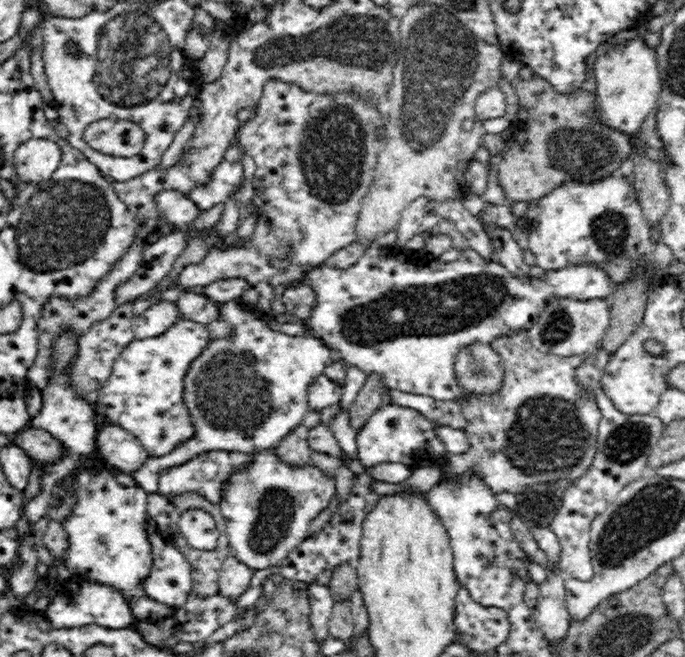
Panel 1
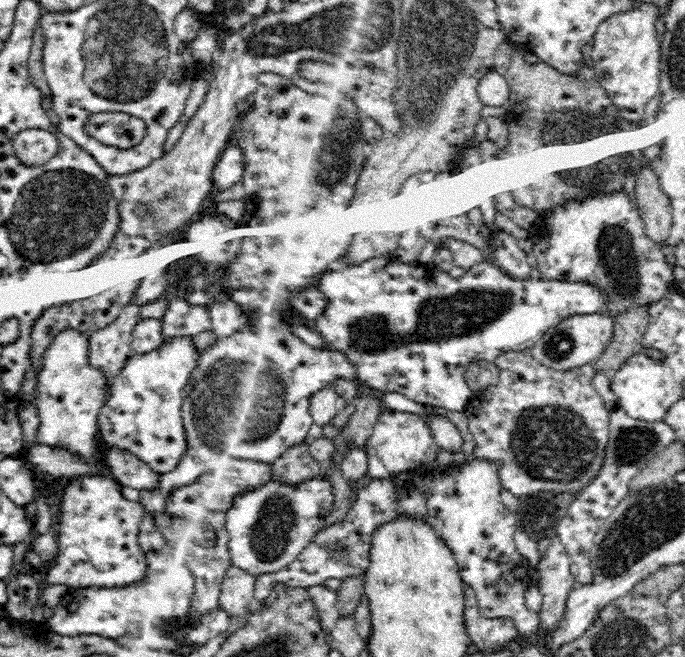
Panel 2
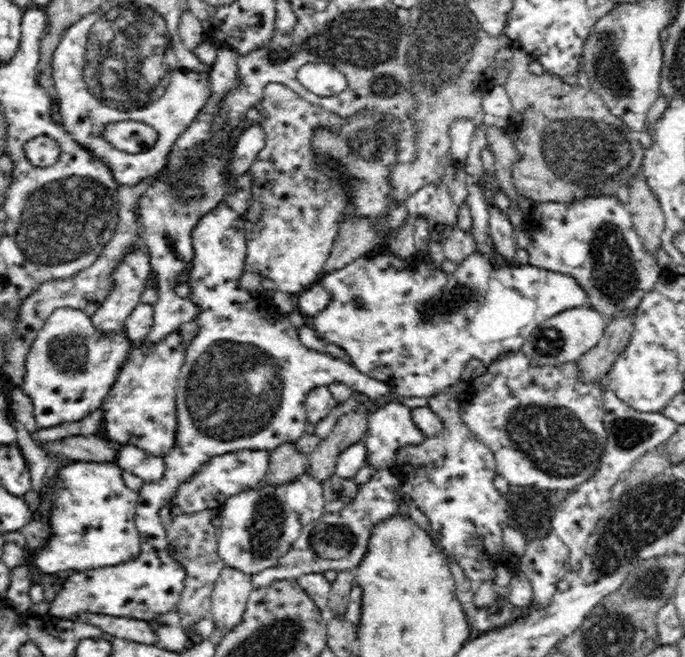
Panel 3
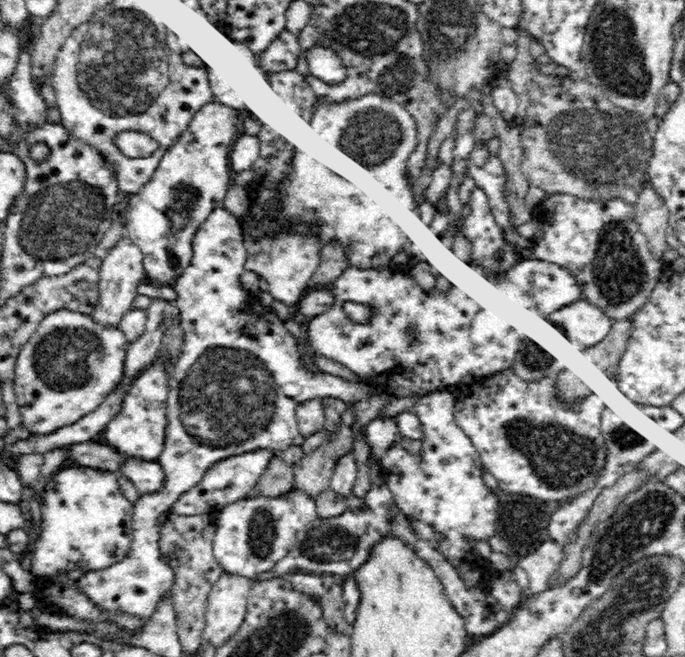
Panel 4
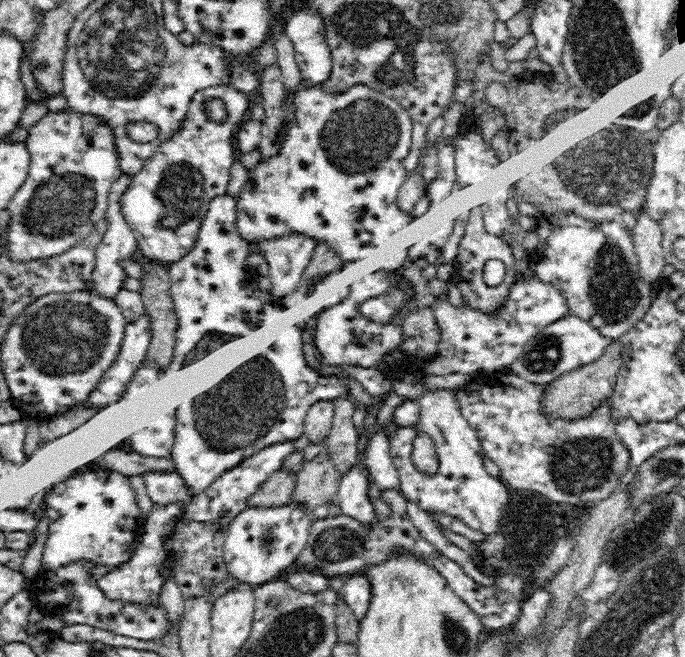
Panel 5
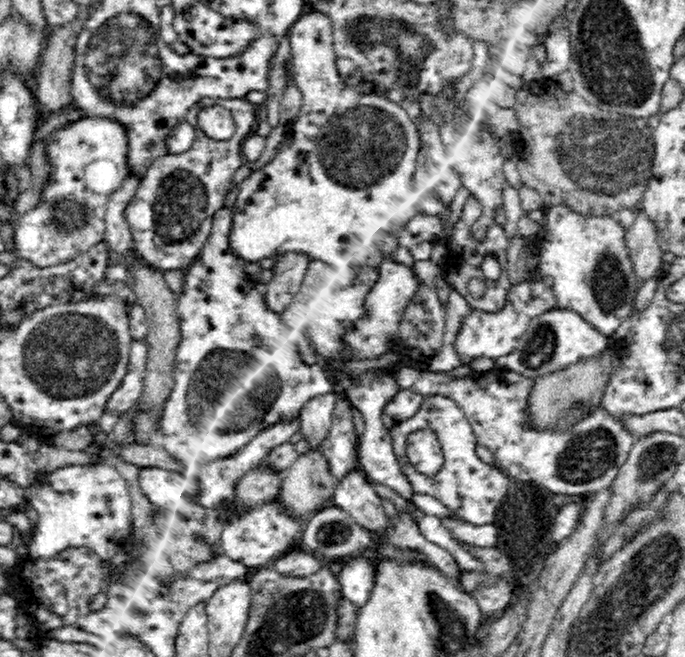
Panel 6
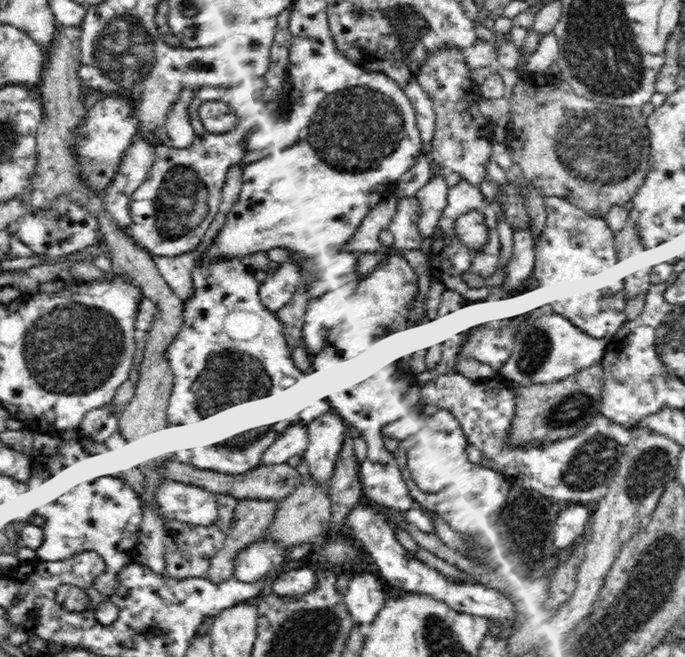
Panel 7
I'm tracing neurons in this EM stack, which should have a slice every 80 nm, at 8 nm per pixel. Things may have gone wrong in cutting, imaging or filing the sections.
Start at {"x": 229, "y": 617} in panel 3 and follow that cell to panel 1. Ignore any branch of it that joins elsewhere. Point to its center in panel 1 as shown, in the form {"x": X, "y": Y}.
{"x": 235, "y": 578}

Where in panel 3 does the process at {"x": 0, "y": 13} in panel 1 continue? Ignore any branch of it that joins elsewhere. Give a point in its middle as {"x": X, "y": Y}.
{"x": 4, "y": 22}

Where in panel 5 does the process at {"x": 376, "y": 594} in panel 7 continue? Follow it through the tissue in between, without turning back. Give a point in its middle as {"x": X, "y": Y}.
{"x": 357, "y": 591}

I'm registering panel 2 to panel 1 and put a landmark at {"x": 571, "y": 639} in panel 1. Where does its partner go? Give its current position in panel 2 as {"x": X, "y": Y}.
{"x": 576, "y": 644}

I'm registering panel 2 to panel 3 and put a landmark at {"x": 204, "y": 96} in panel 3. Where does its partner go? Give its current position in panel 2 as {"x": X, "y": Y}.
{"x": 197, "y": 87}

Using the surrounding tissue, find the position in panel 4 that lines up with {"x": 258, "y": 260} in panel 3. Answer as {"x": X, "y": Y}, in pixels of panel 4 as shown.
{"x": 254, "y": 265}

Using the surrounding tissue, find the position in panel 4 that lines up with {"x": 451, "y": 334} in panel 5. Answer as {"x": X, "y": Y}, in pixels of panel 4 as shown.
{"x": 442, "y": 339}

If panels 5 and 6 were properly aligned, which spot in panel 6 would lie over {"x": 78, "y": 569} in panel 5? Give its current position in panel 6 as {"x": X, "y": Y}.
{"x": 72, "y": 566}

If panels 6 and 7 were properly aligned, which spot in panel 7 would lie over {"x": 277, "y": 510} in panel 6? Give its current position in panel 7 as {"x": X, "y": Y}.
{"x": 283, "y": 532}

